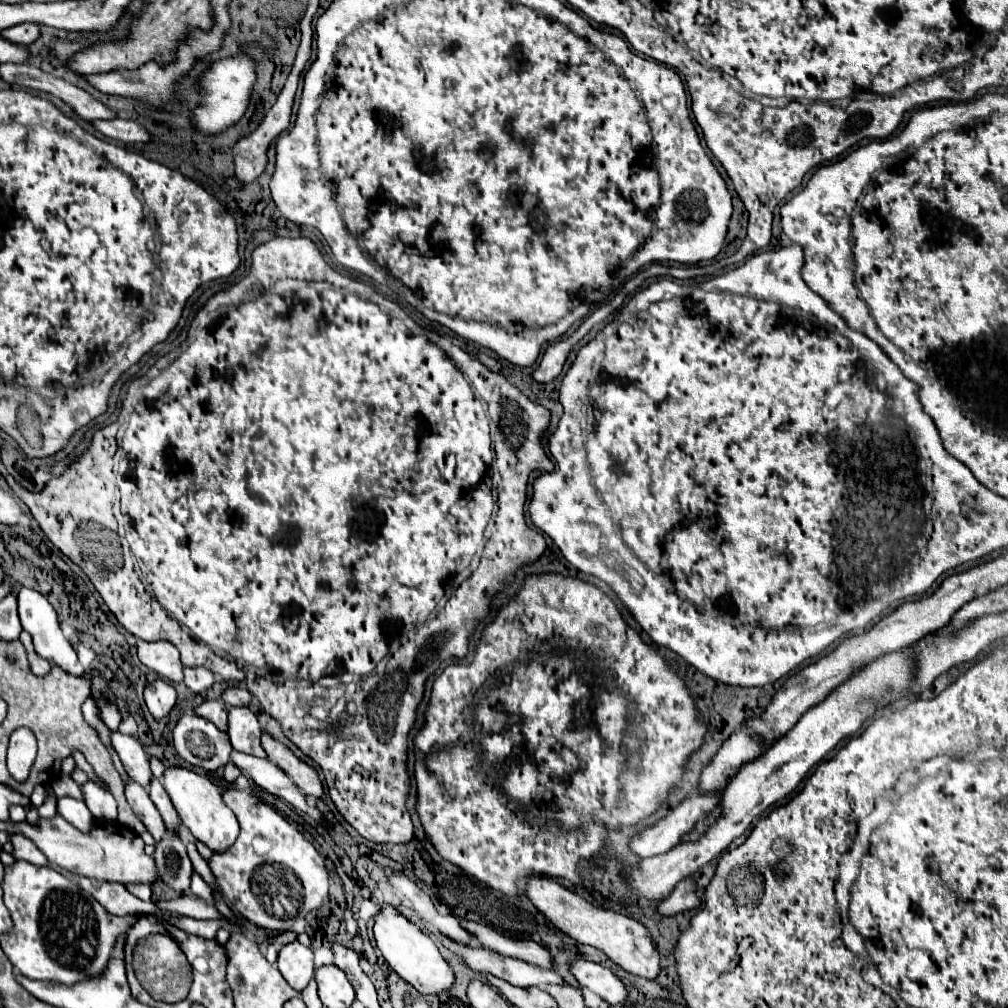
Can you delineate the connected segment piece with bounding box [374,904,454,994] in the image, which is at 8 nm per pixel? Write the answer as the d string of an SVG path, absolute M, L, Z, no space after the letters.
M382 904L382 908L374 916L374 938L376 938L376 944L378 944L384 960L390 964L390 968L400 978L410 982L418 992L440 994L452 986L452 982L454 982L452 968L442 958L434 940L416 922L412 922L404 914L400 914L396 906Z

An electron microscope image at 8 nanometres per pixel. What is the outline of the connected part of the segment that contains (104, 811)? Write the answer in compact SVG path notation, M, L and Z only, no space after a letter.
M86 782L82 790L86 794L86 806L96 820L116 820L118 818L116 800L108 790L102 790L94 782Z

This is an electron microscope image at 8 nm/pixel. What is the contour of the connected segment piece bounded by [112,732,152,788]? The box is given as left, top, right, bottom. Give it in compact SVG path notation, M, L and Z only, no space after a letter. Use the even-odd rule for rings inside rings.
M112 732L112 744L114 744L114 750L118 752L126 772L136 782L140 782L144 788L148 788L150 780L152 780L152 770L150 770L150 758L144 752L142 744L136 738L124 736L120 732Z

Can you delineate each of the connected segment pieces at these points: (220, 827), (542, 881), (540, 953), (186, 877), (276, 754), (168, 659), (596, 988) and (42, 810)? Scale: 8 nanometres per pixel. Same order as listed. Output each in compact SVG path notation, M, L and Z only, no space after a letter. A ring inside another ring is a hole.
M168 766L164 772L164 788L176 812L180 814L182 824L194 834L196 840L208 844L214 852L226 850L230 848L230 844L234 844L238 836L238 820L234 812L222 802L222 794L218 786L214 786L208 776L196 774L194 770L184 766Z
M540 876L526 884L526 896L556 928L572 936L576 942L602 950L612 962L622 966L626 972L648 980L656 980L660 976L660 952L656 948L654 938L650 936L650 930L642 922L620 912L598 908L580 894L570 892L568 888L562 888L558 882Z
M462 922L462 926L466 926L468 930L474 930L476 940L482 942L482 946L486 946L498 954L518 958L518 960L524 960L524 962L540 966L540 968L554 968L554 958L552 958L550 950L534 940L506 938L500 932L494 932L486 926L478 926L472 922Z
M166 836L166 840L160 840L156 844L154 858L156 858L160 882L168 884L176 894L188 890L192 864L186 854L186 846L180 838Z
M264 732L262 734L262 746L266 746L268 758L272 762L276 762L296 784L298 788L306 794L306 796L314 796L320 798L324 794L324 786L322 780L316 772L314 766L306 764L304 760L300 760L288 746L284 746L282 742L278 742L272 734Z
M138 640L138 658L142 664L158 672L158 676L170 680L170 682L182 682L184 680L184 666L180 660L180 652L170 642L144 642Z
M576 960L572 964L572 972L582 988L590 988L598 996L602 996L612 1006L624 1006L628 1000L628 988L624 982L606 966L588 962L588 960Z
M45 786L47 791L46 801L38 808L40 817L54 817L57 814L57 798L51 786Z

